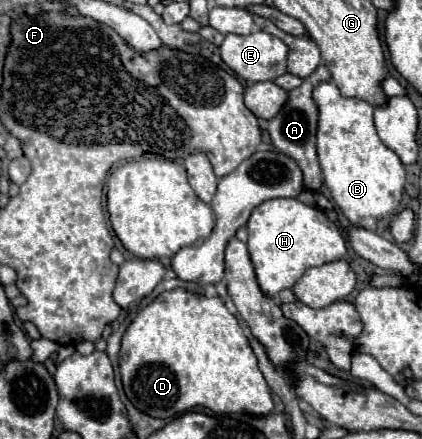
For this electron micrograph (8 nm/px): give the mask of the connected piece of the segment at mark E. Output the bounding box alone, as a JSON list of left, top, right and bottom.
[221,31,287,81]

